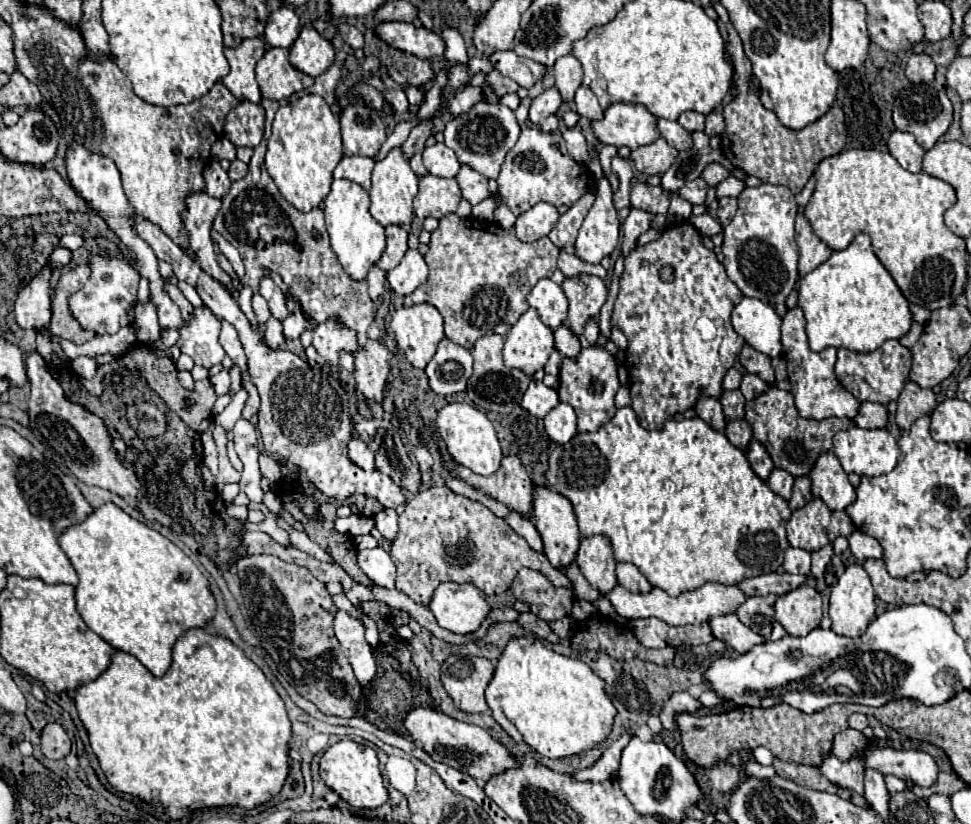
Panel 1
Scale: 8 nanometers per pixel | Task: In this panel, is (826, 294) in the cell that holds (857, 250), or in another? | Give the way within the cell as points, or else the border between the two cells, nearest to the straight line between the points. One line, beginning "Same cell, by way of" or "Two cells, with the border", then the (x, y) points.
Same cell, by way of (836, 289)

